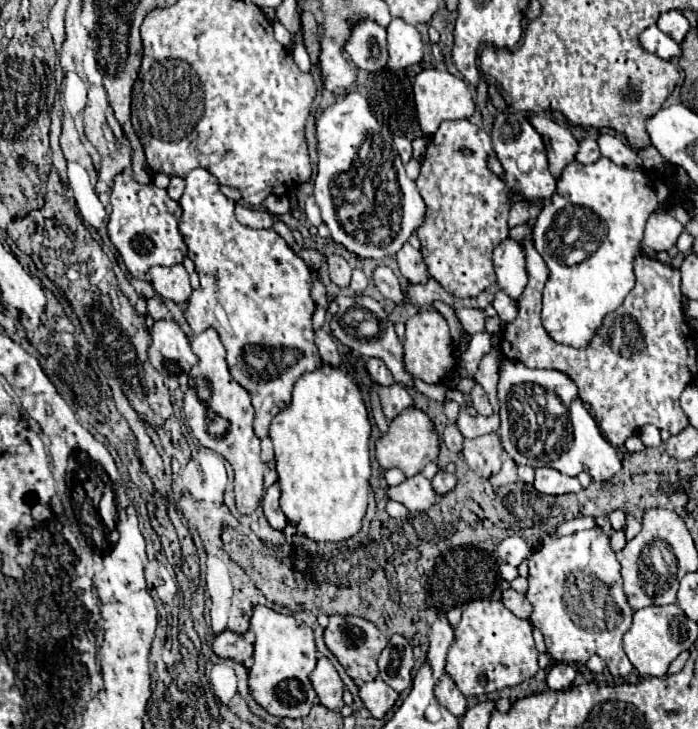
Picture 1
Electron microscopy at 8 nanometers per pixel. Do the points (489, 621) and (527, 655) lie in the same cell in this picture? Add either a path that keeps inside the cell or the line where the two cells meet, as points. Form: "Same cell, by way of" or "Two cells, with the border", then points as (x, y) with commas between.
Same cell, by way of (488, 638)

